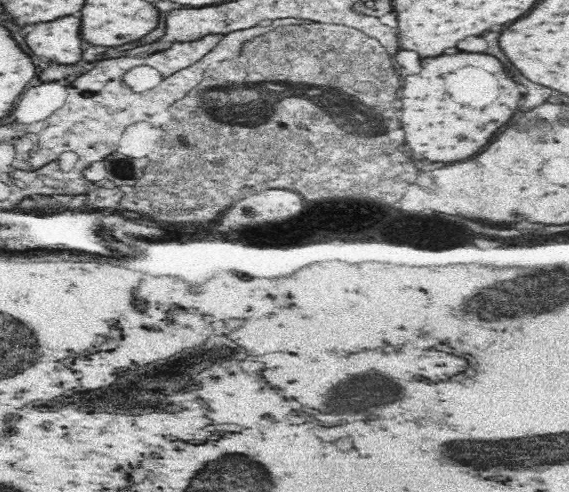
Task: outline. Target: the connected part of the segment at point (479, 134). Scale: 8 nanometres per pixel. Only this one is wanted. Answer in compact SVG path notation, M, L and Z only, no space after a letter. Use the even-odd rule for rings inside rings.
M458 52L424 58L422 72L406 78L402 98L406 98L402 128L406 128L410 150L430 162L458 162L478 154L490 142L496 130L514 116L522 94L494 56ZM444 90L454 90L454 96Z

